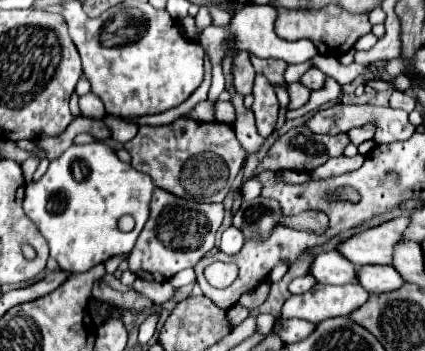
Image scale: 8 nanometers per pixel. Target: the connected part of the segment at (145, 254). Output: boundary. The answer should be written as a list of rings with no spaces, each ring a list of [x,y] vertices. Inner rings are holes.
[[[155,188],[151,200],[151,216],[143,232],[139,234],[135,252],[131,252],[129,256],[129,270],[141,280],[167,282],[177,272],[193,268],[199,258],[203,258],[207,252],[213,250],[215,234],[223,222],[223,216],[225,216],[223,202],[203,204],[195,200],[183,200]]]

